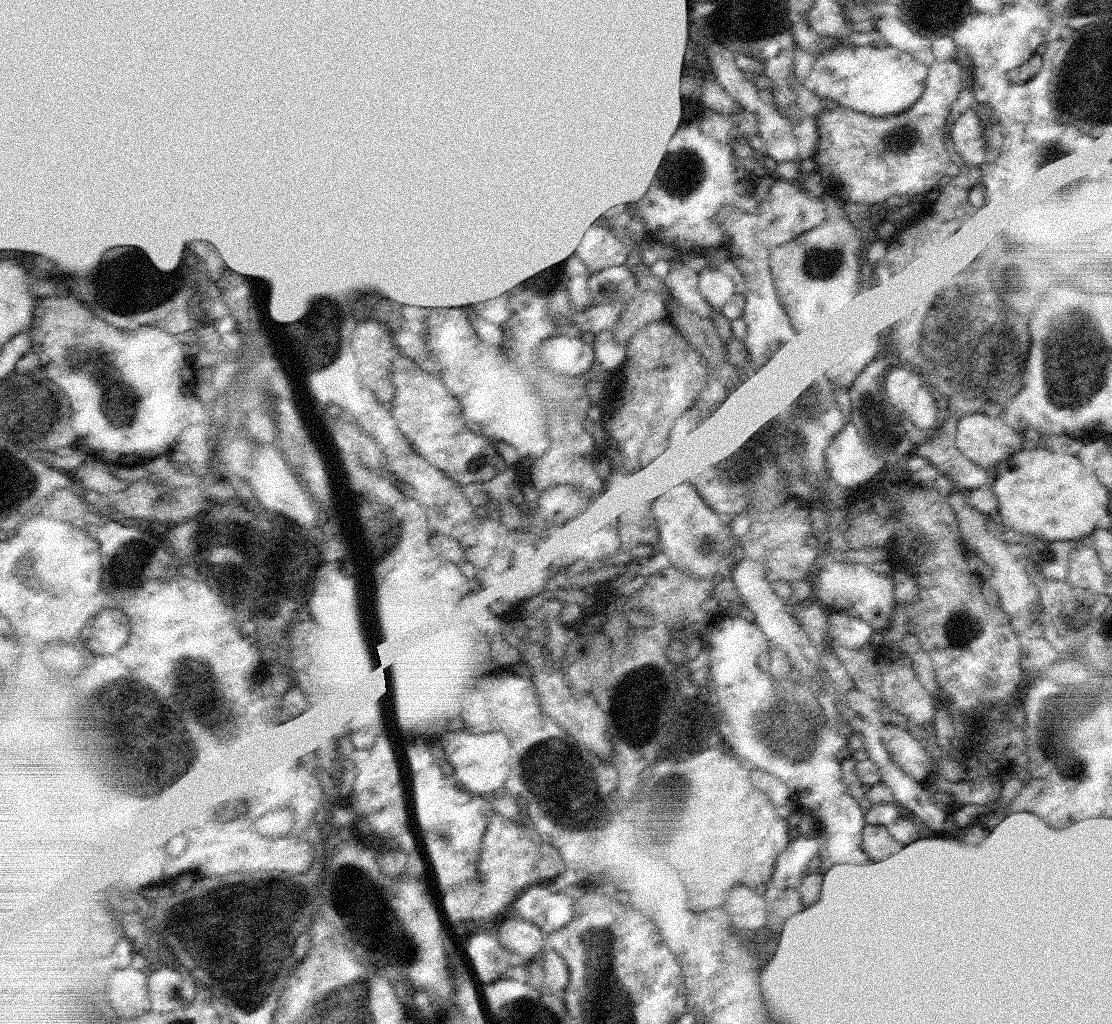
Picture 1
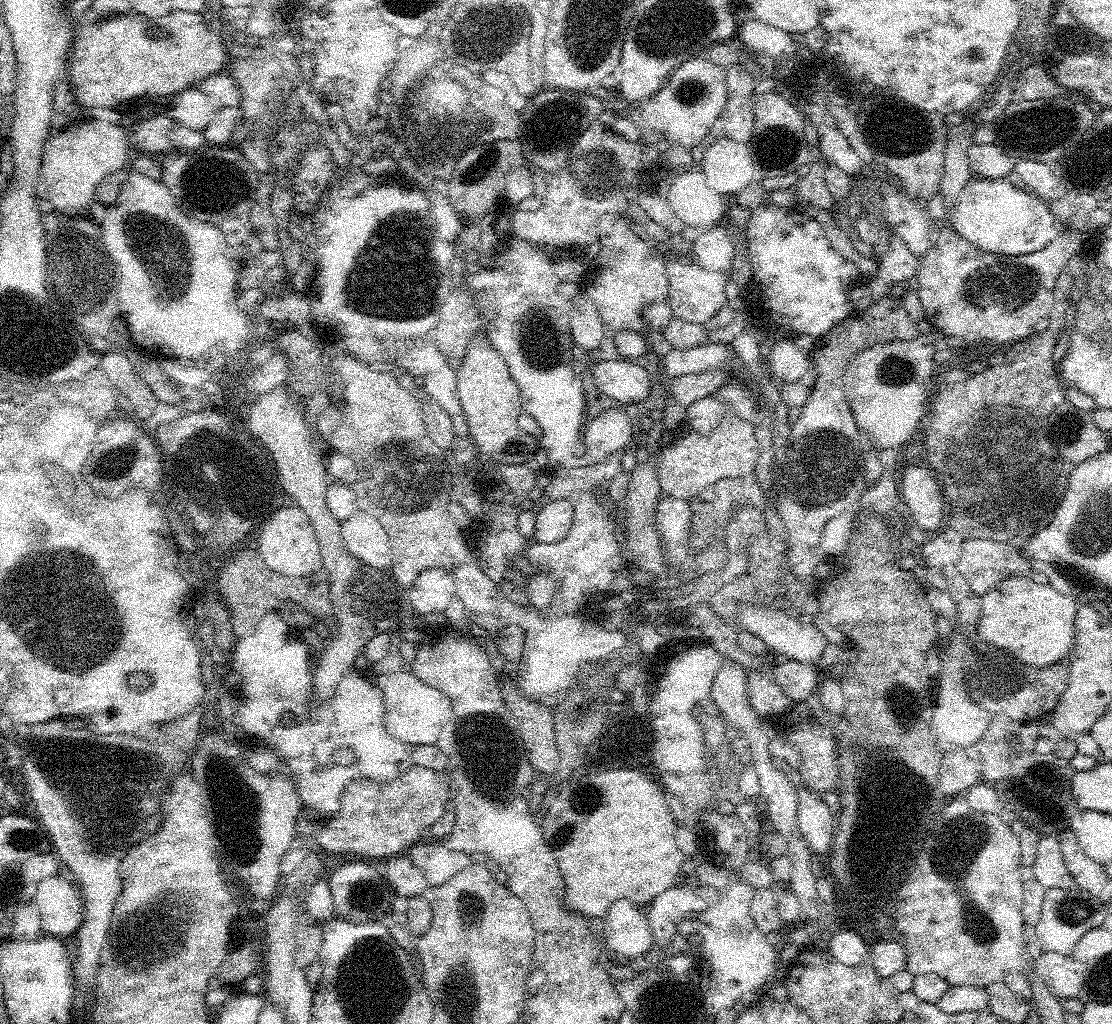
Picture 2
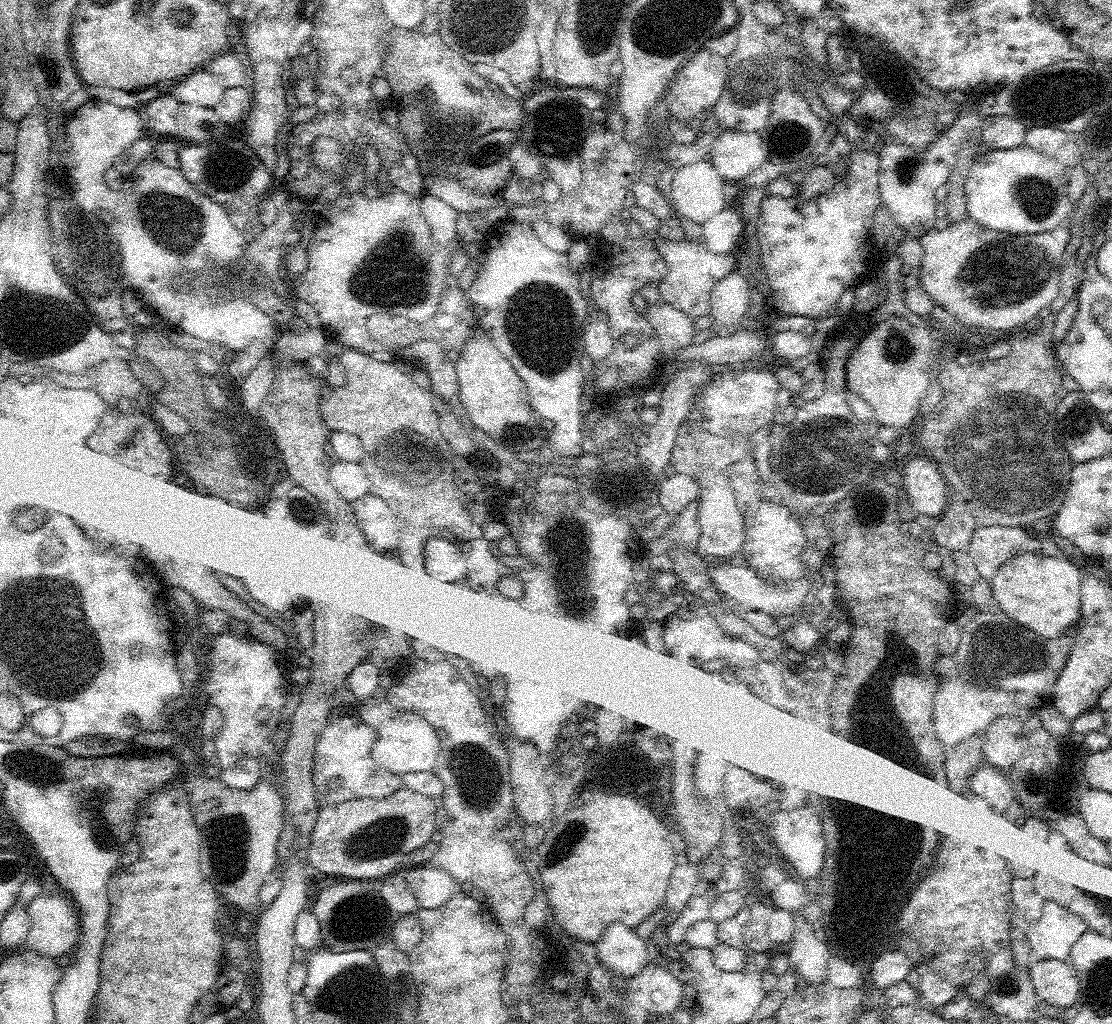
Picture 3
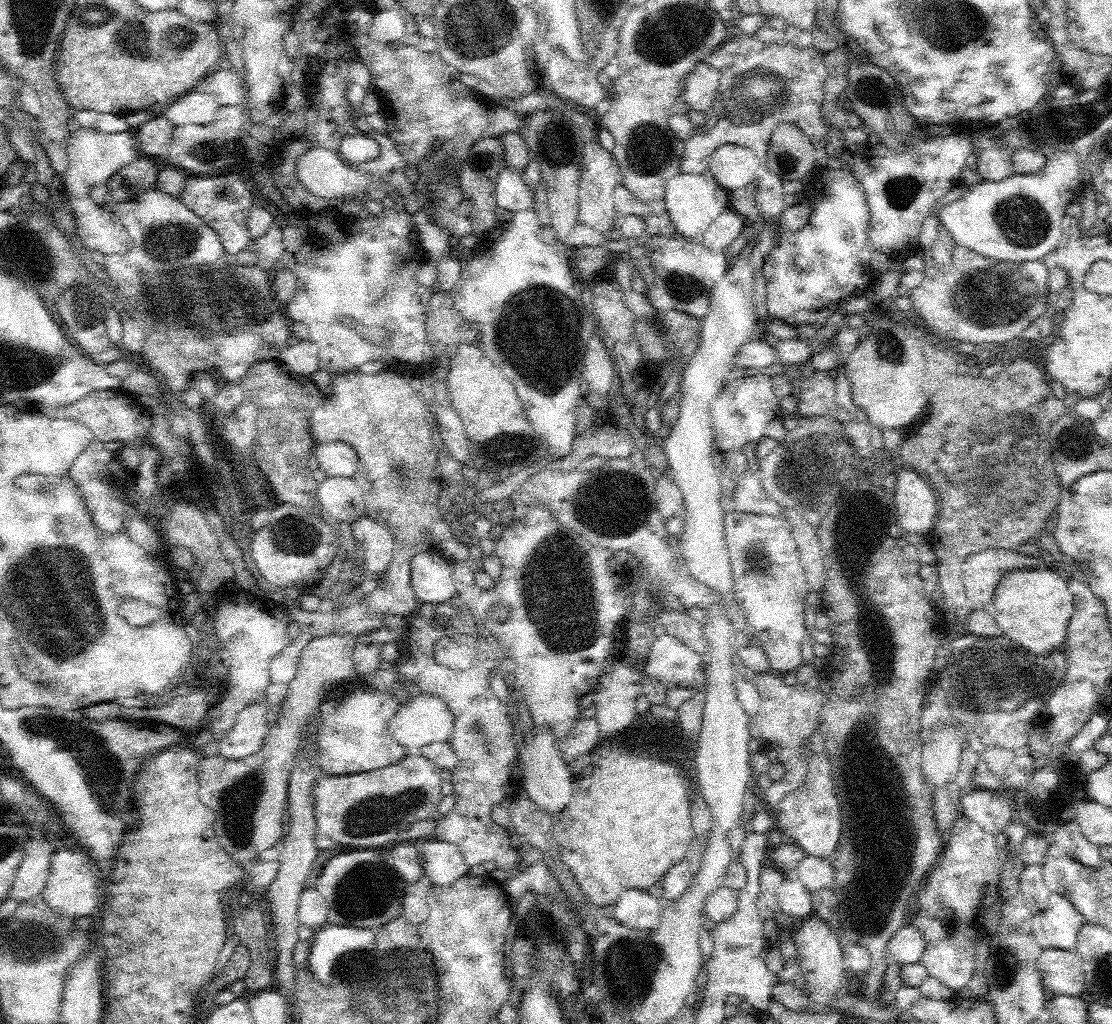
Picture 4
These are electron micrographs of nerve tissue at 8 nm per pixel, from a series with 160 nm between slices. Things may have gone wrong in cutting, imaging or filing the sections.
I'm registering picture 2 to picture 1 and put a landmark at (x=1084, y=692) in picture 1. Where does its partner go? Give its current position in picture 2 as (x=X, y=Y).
(x=994, y=821)

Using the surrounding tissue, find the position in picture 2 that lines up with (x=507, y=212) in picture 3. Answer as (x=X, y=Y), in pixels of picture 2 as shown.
(x=504, y=220)

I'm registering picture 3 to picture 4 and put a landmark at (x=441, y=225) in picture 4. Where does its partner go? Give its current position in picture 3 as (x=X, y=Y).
(x=445, y=216)

